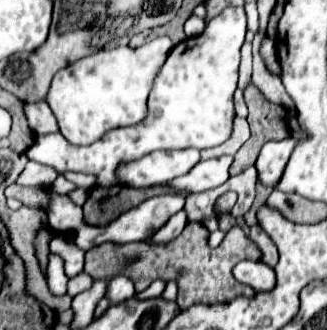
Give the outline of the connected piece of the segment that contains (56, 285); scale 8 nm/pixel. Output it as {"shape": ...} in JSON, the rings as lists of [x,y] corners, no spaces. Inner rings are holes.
{"shape":[[[49,255],[49,267],[47,267],[47,285],[53,295],[65,295],[67,293],[67,281],[69,277],[63,271],[63,259],[57,255]]]}

